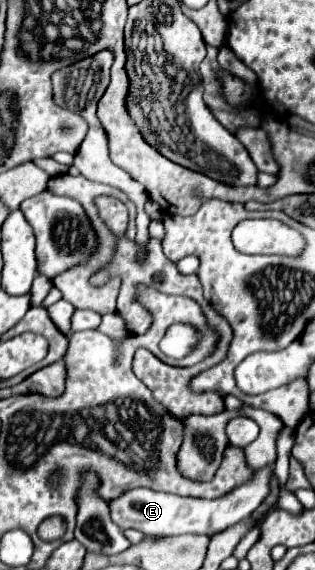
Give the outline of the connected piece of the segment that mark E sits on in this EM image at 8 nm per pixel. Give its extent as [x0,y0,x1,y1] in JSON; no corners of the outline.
[108,467,272,535]

